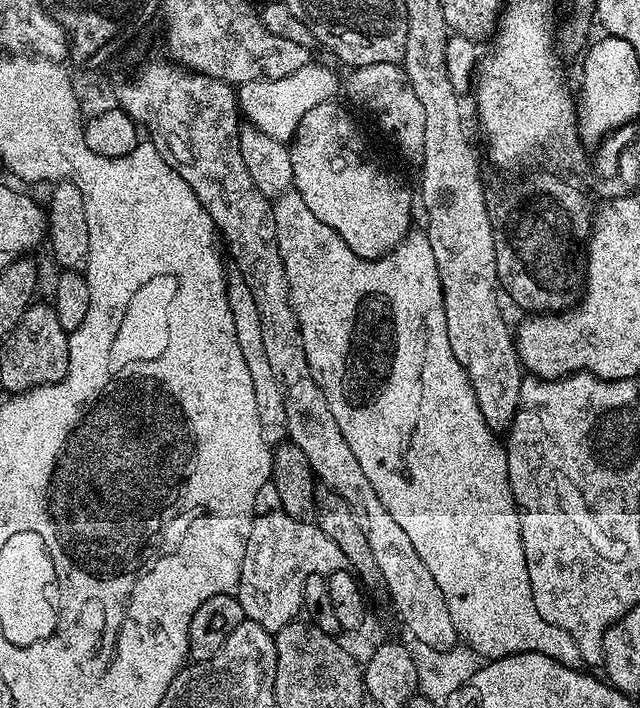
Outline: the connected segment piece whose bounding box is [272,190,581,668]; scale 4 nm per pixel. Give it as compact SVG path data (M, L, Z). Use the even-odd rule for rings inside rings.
M295 190L284 192L275 197L272 204L274 214L274 230L278 234L278 250L282 254L282 266L286 266L286 282L288 293L294 306L294 314L298 318L298 326L302 330L302 346L306 346L306 362L310 362L310 374L314 374L314 382L322 390L328 403L330 414L334 414L334 422L338 422L338 430L342 430L342 438L346 438L346 446L358 458L358 466L362 466L362 474L374 486L374 494L382 498L390 518L406 530L406 538L410 538L414 550L418 550L418 558L426 562L426 570L434 574L434 582L438 582L438 590L442 590L442 598L446 598L446 606L450 610L450 618L456 627L456 635L465 645L468 645L483 658L499 658L513 656L519 652L541 652L571 668L581 663L578 646L574 646L574 638L566 630L546 622L542 614L534 607L534 594L530 590L530 574L526 570L526 550L522 550L522 530L520 529L520 514L516 511L514 494L508 477L508 450L503 443L496 441L497 433L482 418L482 410L478 410L478 398L474 398L472 379L454 356L450 346L450 338L446 330L446 310L442 282L438 278L438 262L434 262L434 246L430 246L427 231L409 231L408 235L391 252L376 260L363 260L356 256L350 246L322 218L314 218L310 206L302 202L302 194Z

